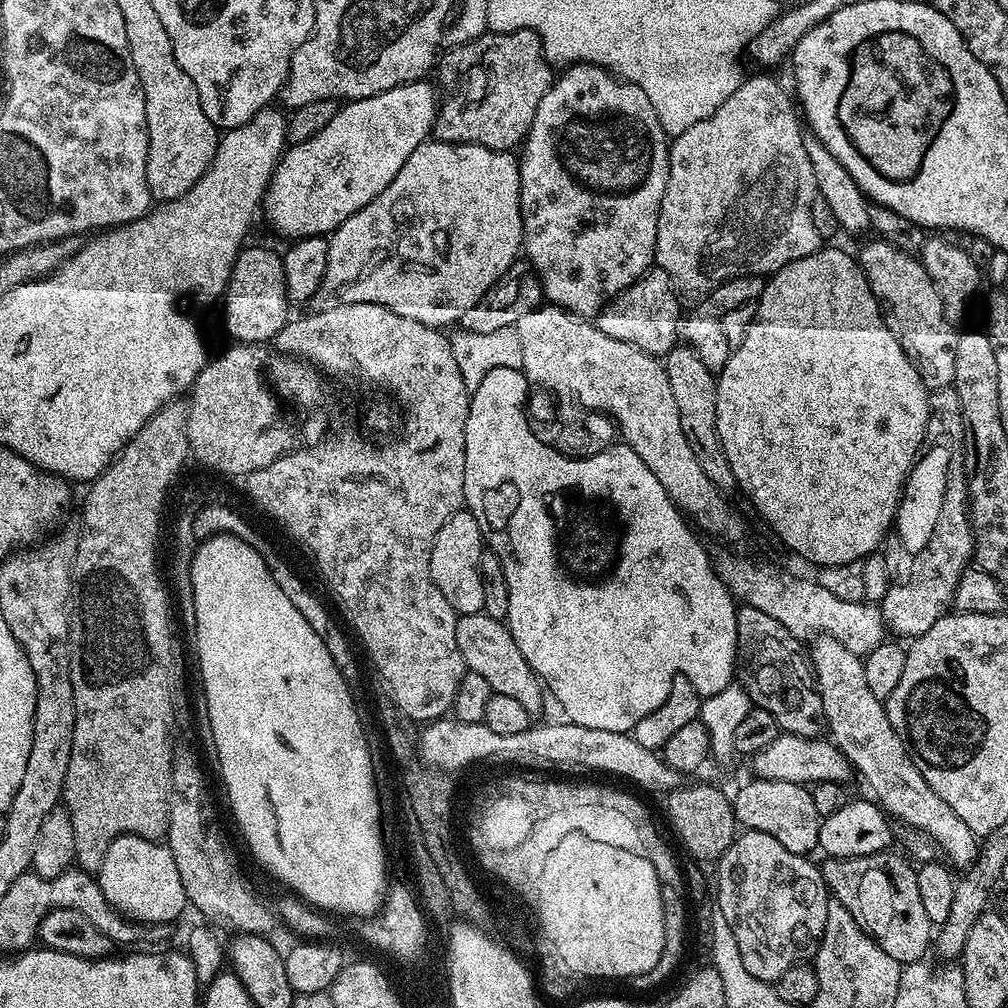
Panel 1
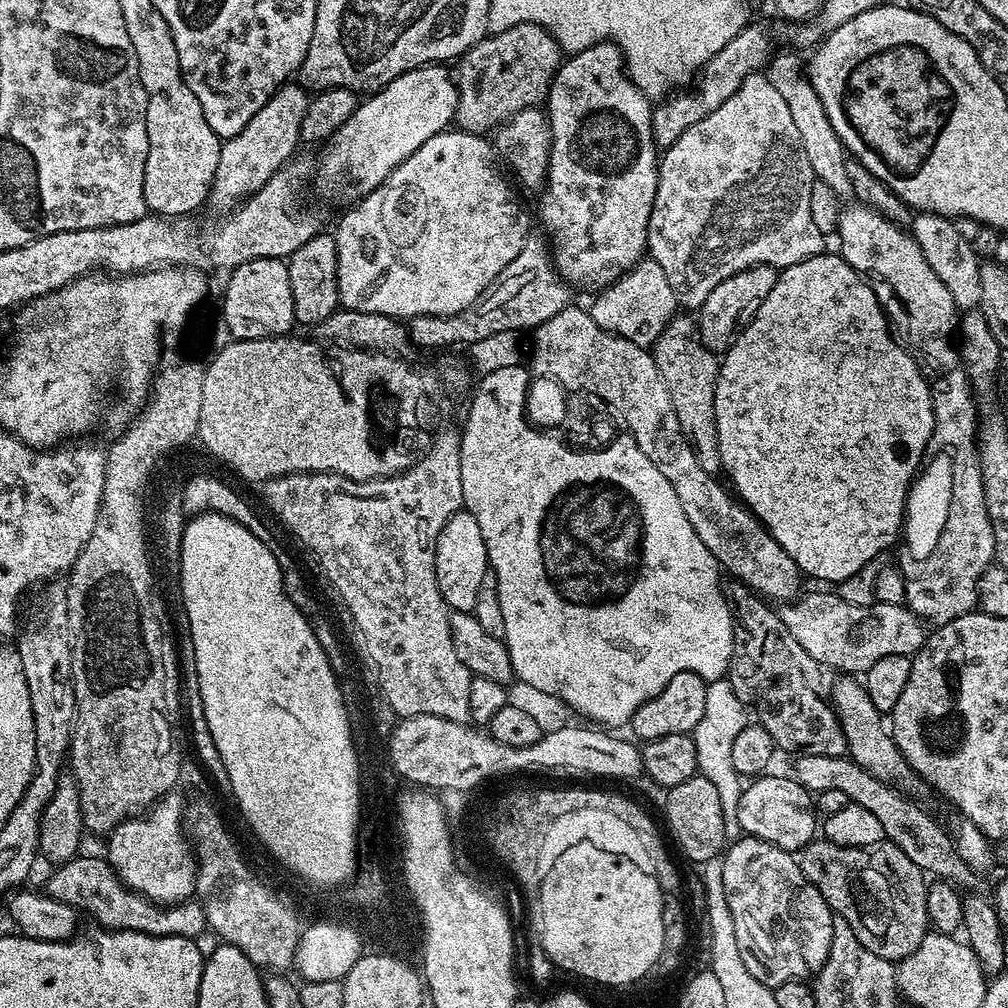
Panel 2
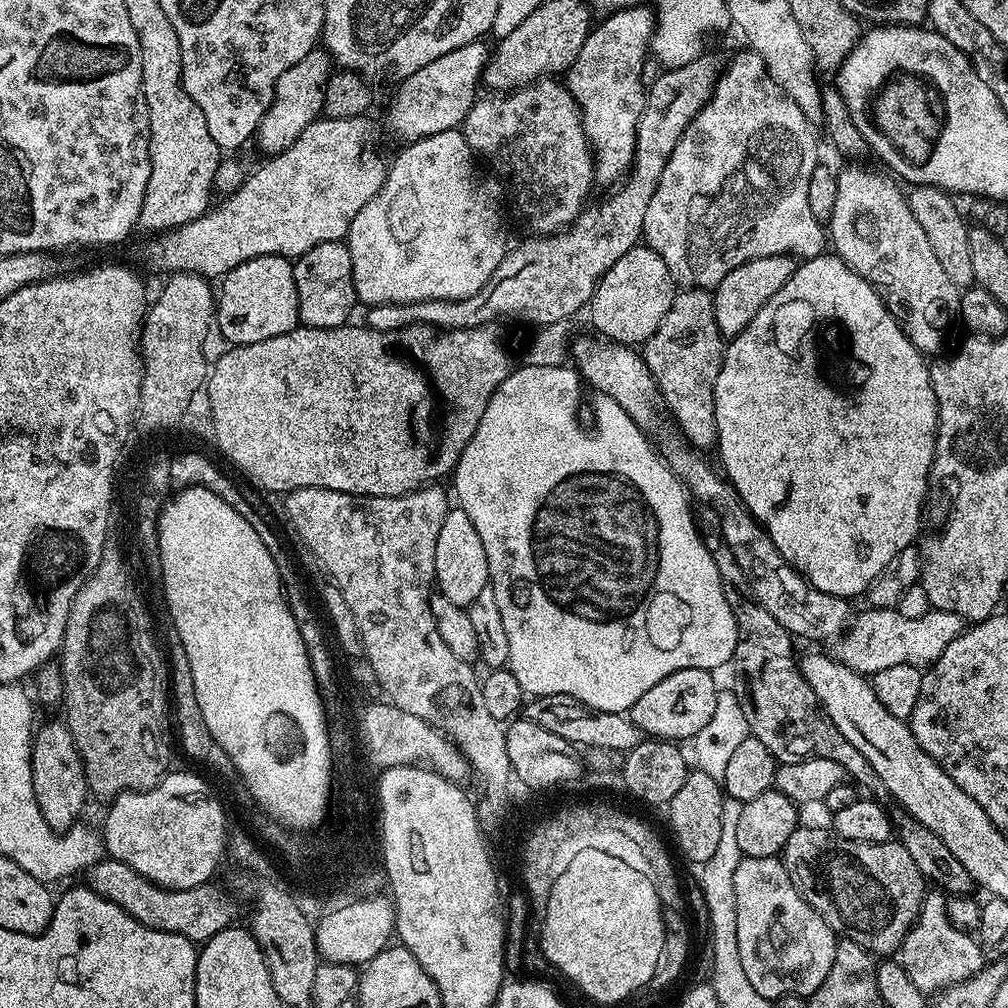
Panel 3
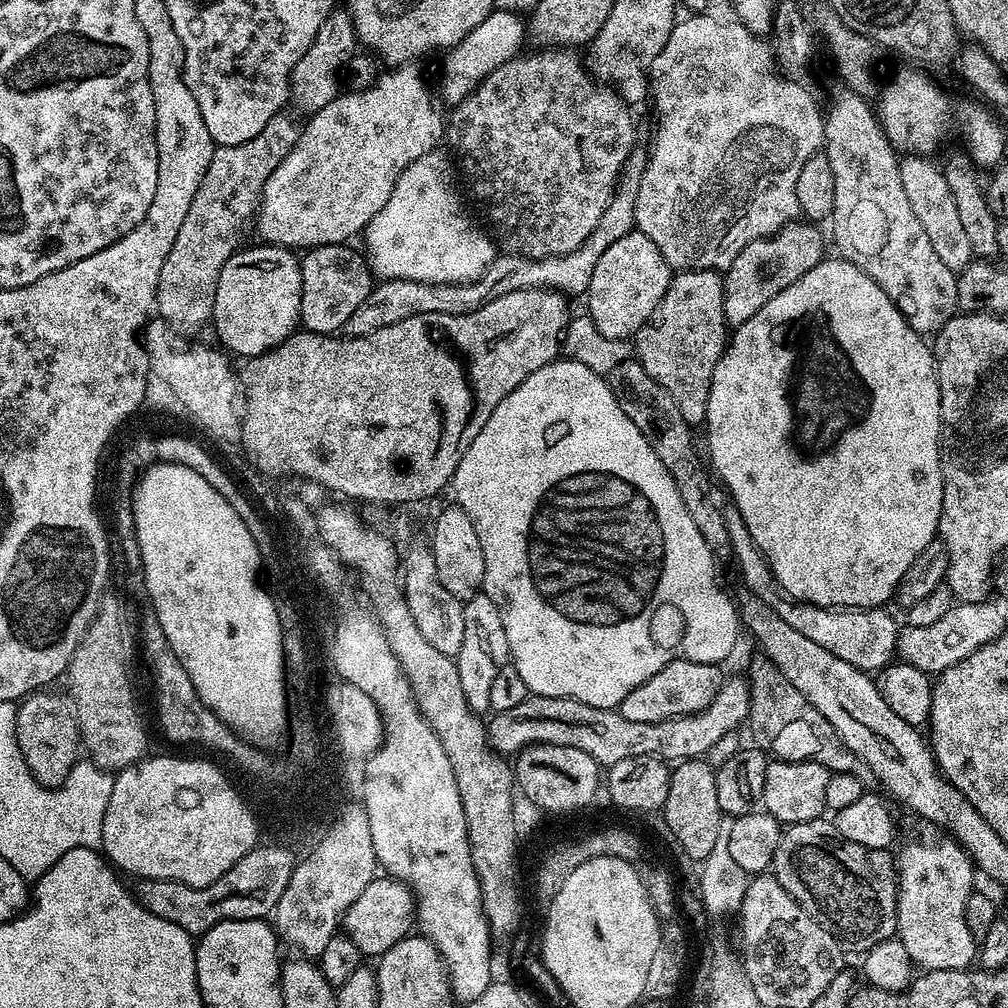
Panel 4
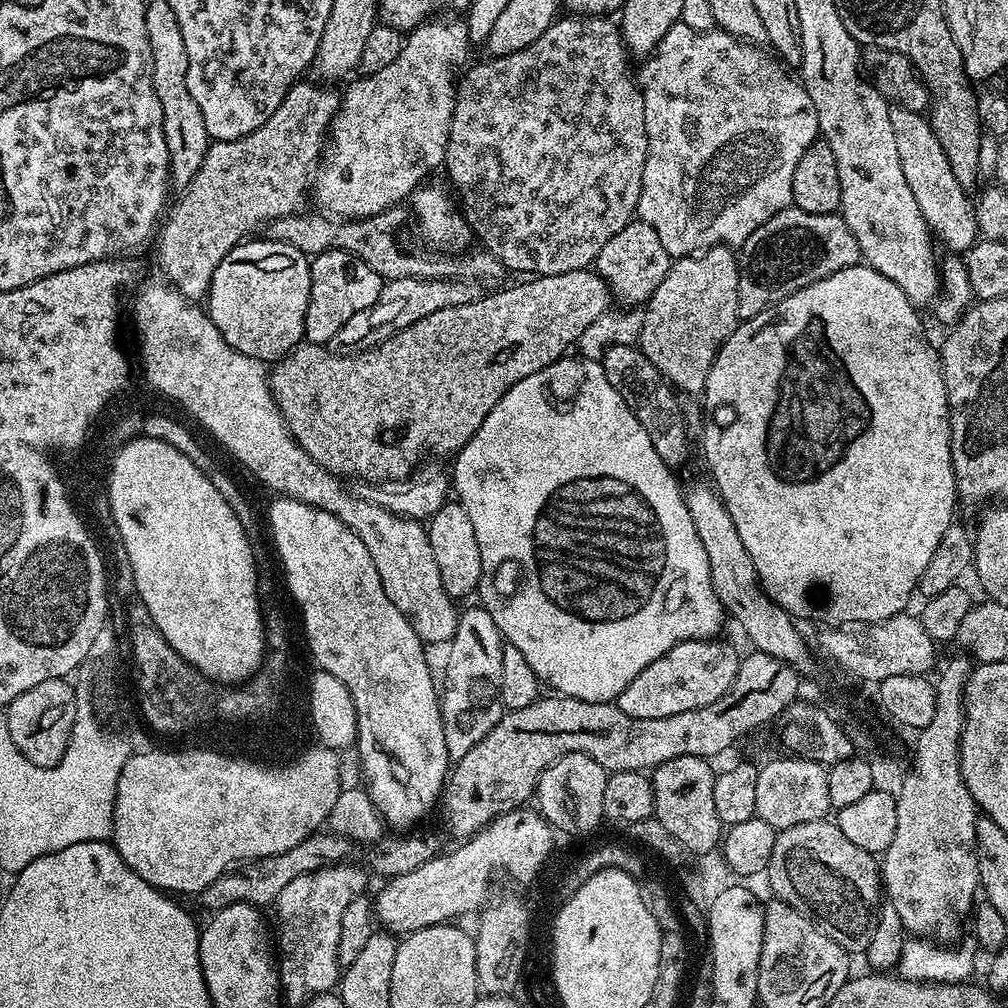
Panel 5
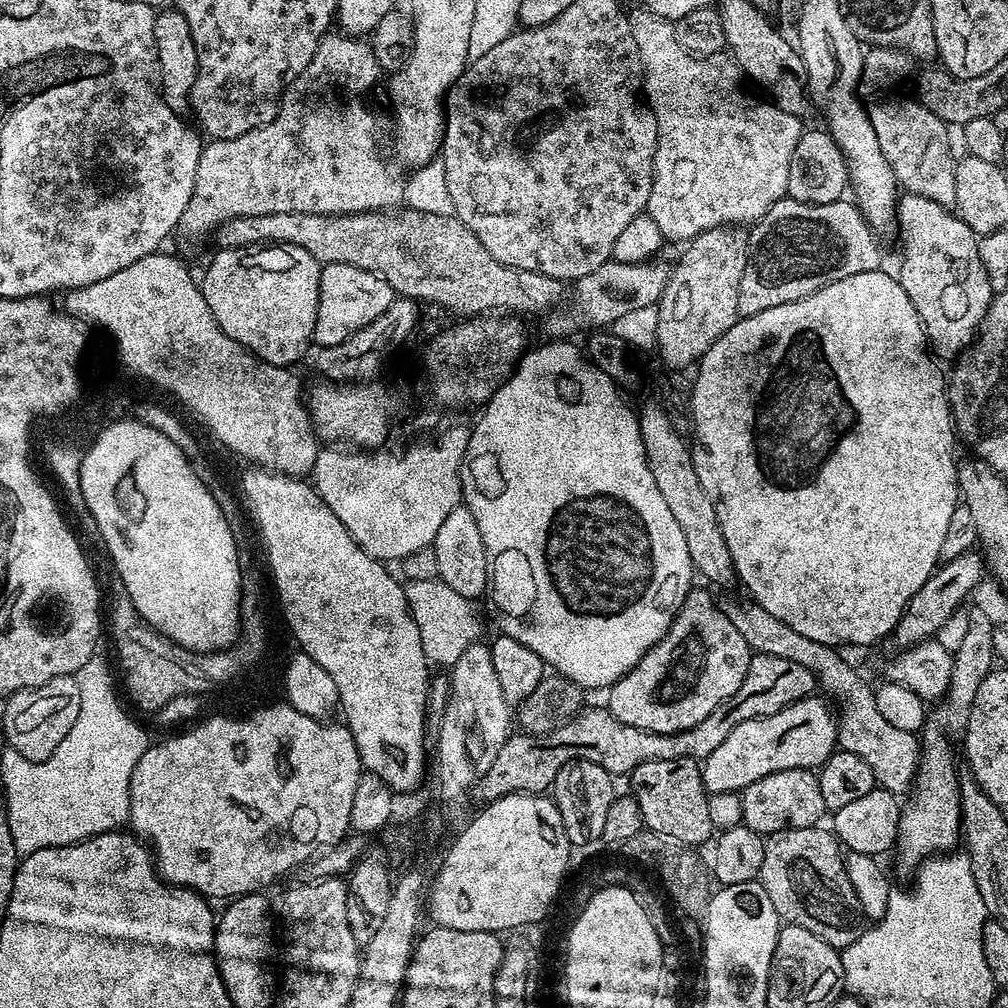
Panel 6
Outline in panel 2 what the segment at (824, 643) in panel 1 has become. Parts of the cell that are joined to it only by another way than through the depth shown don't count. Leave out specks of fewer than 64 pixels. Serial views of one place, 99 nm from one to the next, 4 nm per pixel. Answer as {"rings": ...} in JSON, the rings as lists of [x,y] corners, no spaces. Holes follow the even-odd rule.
{"rings":[[[852,676],[839,677],[830,695],[830,702],[836,711],[843,736],[847,740],[849,757],[862,769],[891,784],[900,785],[912,778],[912,771],[896,741],[887,730],[883,713],[877,710],[863,683]],[[884,720],[884,722],[883,722]],[[900,783],[900,784],[899,784]]]}

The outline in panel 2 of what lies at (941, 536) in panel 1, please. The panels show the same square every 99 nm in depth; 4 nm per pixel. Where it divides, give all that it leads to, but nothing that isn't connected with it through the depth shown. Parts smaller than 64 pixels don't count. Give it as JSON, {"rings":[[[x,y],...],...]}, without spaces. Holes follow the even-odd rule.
{"rings":[[[957,366],[951,372],[937,375],[930,387],[934,414],[932,444],[937,449],[947,450],[952,457],[954,490],[950,494],[946,530],[942,530],[942,538],[938,538],[934,554],[923,561],[921,568],[924,569],[913,580],[907,581],[903,603],[921,620],[939,626],[977,607],[976,584],[986,569],[993,567],[996,543],[984,501],[984,484],[980,480],[980,453],[976,443],[978,400],[972,385],[968,383],[963,367]]]}

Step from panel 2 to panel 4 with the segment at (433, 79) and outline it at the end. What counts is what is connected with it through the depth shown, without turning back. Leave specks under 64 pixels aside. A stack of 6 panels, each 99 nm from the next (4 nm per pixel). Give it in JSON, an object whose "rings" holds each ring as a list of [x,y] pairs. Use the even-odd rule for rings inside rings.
{"rings":[[[494,10],[485,20],[478,22],[478,26],[474,26],[474,30],[470,30],[470,34],[466,34],[466,38],[462,42],[458,42],[453,48],[449,48],[443,53],[444,65],[440,68],[440,92],[438,88],[438,96],[445,105],[447,105],[446,103],[448,106],[461,104],[489,74],[498,70],[498,66],[510,62],[518,55],[523,49],[520,47],[523,46],[524,40],[526,44],[526,24],[523,19],[521,21],[520,19],[521,17],[515,12]]]}

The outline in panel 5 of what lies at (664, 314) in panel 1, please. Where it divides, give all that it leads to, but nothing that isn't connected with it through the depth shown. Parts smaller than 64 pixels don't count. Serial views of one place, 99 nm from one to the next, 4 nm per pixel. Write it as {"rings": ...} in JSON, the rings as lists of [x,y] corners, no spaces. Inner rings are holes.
{"rings":[[[633,218],[629,224],[622,226],[618,234],[602,246],[594,265],[595,271],[601,280],[608,286],[611,299],[616,300],[620,306],[644,306],[649,298],[658,290],[658,282],[666,278],[669,268],[674,263],[669,256],[666,246],[662,246],[658,234],[654,234],[654,226],[650,226],[645,220]]]}

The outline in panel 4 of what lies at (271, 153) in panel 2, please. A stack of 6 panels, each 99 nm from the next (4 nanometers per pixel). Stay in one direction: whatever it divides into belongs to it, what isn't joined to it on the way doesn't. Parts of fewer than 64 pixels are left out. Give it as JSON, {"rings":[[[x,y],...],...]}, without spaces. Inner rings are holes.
{"rings":[[[333,10],[322,22],[318,34],[314,34],[314,42],[302,58],[298,58],[298,66],[288,79],[288,90],[291,103],[297,104],[304,111],[304,114],[311,114],[322,110],[335,96],[341,95],[342,76],[344,67],[348,65],[348,59],[356,55],[358,41],[356,31],[352,25],[352,13],[347,10]],[[341,11],[341,12],[340,12]],[[341,84],[341,88],[340,88]]]}

